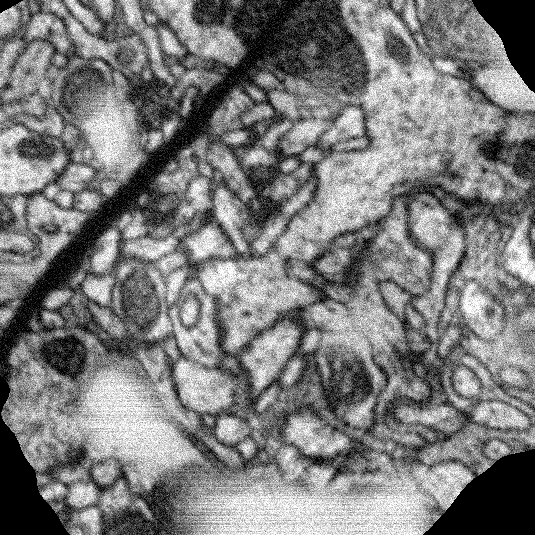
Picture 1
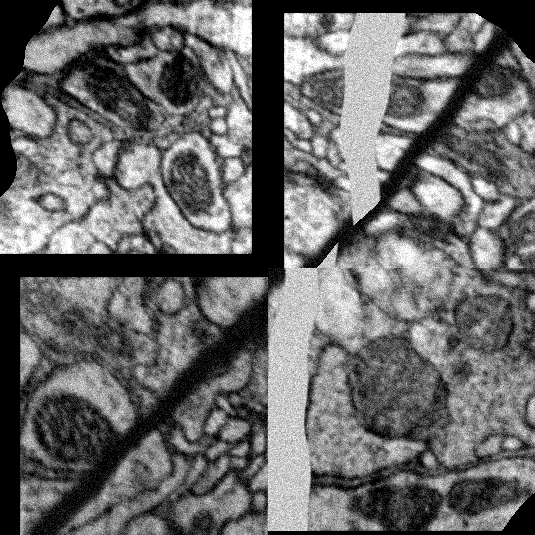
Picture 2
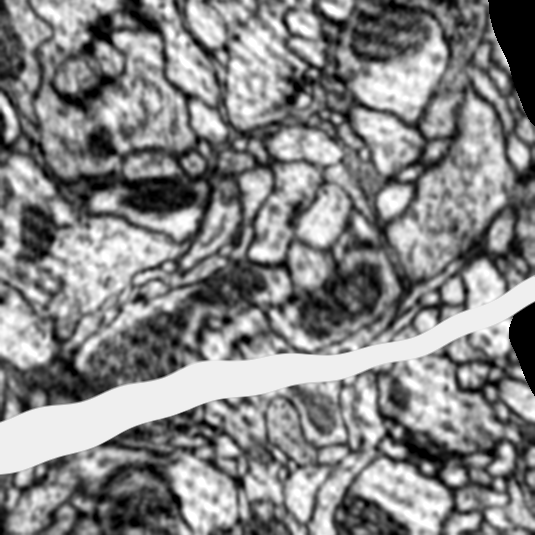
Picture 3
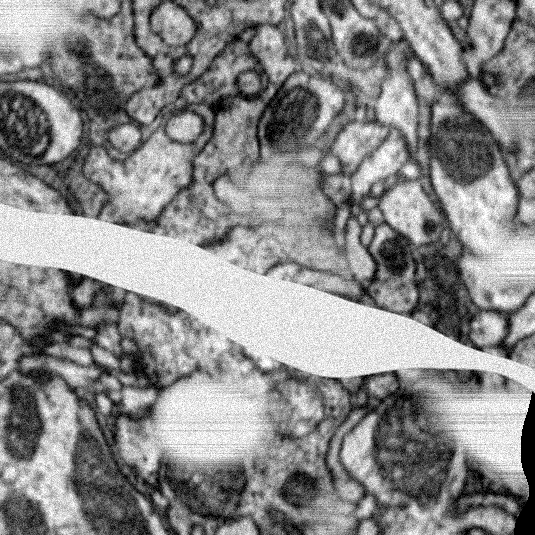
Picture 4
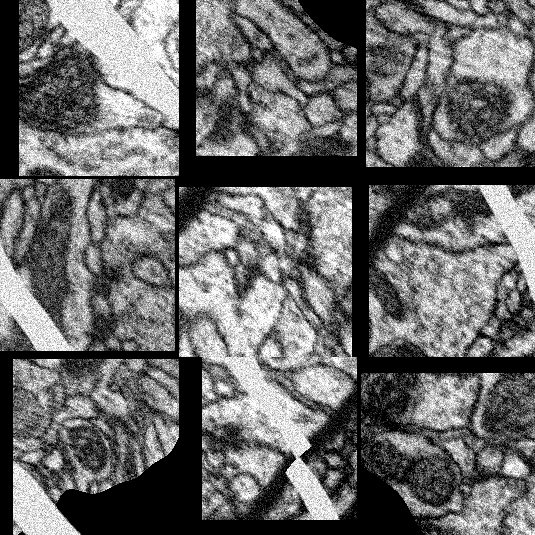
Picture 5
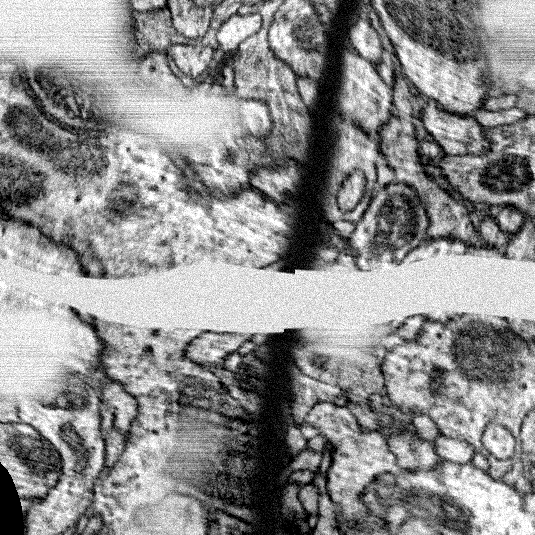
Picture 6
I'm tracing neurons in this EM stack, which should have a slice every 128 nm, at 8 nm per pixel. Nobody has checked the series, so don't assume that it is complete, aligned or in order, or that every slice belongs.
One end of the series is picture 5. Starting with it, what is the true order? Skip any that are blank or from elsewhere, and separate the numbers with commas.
5, 3, 6, 1, 4, 2

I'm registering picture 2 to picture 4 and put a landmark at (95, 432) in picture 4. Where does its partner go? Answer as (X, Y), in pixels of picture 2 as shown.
(317, 474)

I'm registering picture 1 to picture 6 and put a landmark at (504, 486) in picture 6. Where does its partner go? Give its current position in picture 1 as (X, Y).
(23, 193)

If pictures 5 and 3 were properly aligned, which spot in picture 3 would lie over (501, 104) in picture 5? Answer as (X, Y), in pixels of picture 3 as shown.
(379, 526)

